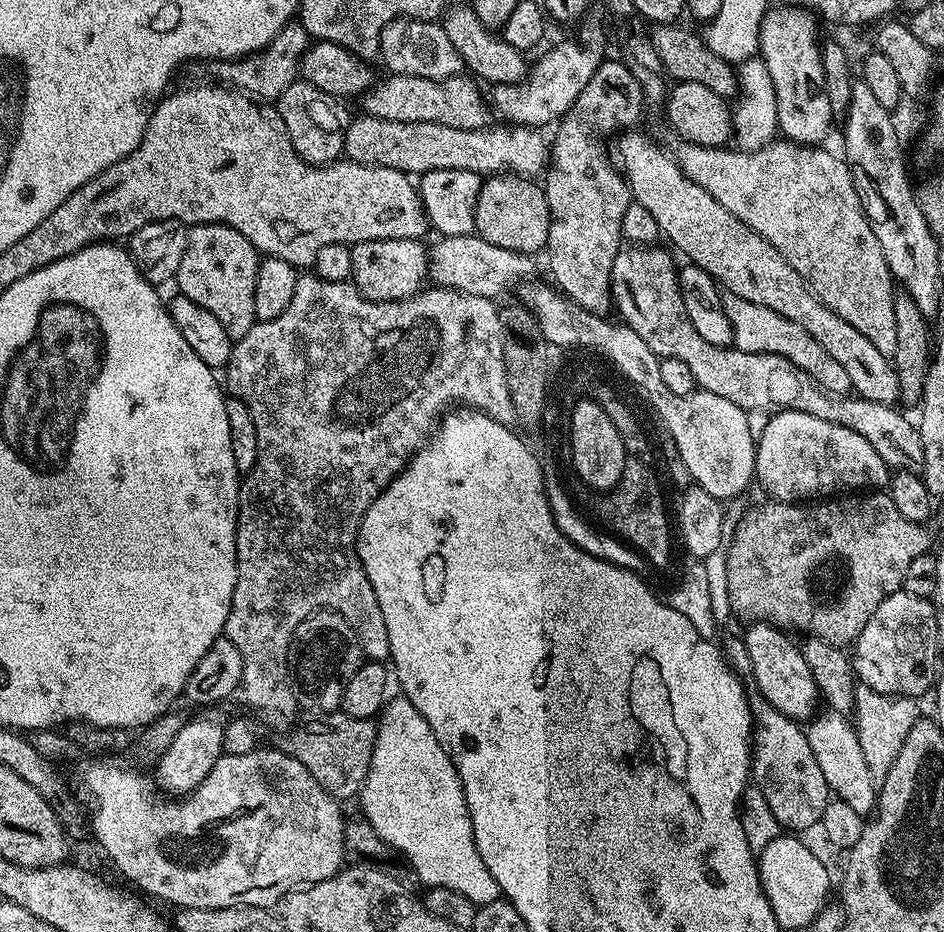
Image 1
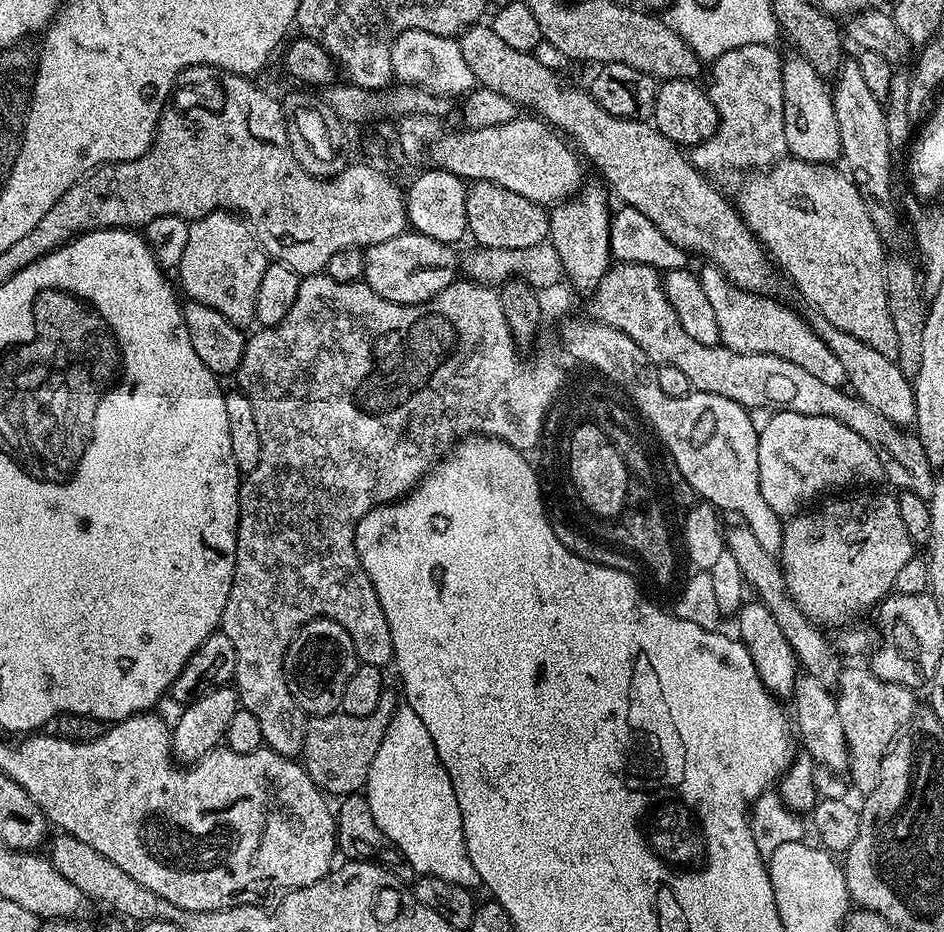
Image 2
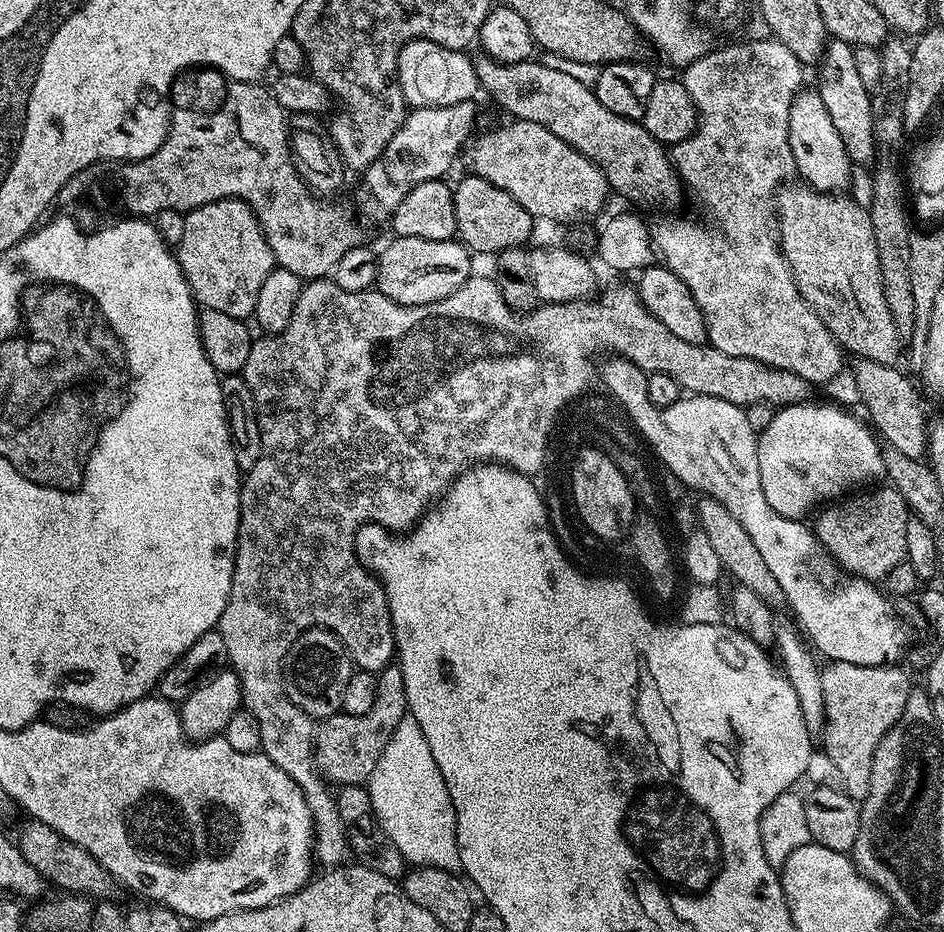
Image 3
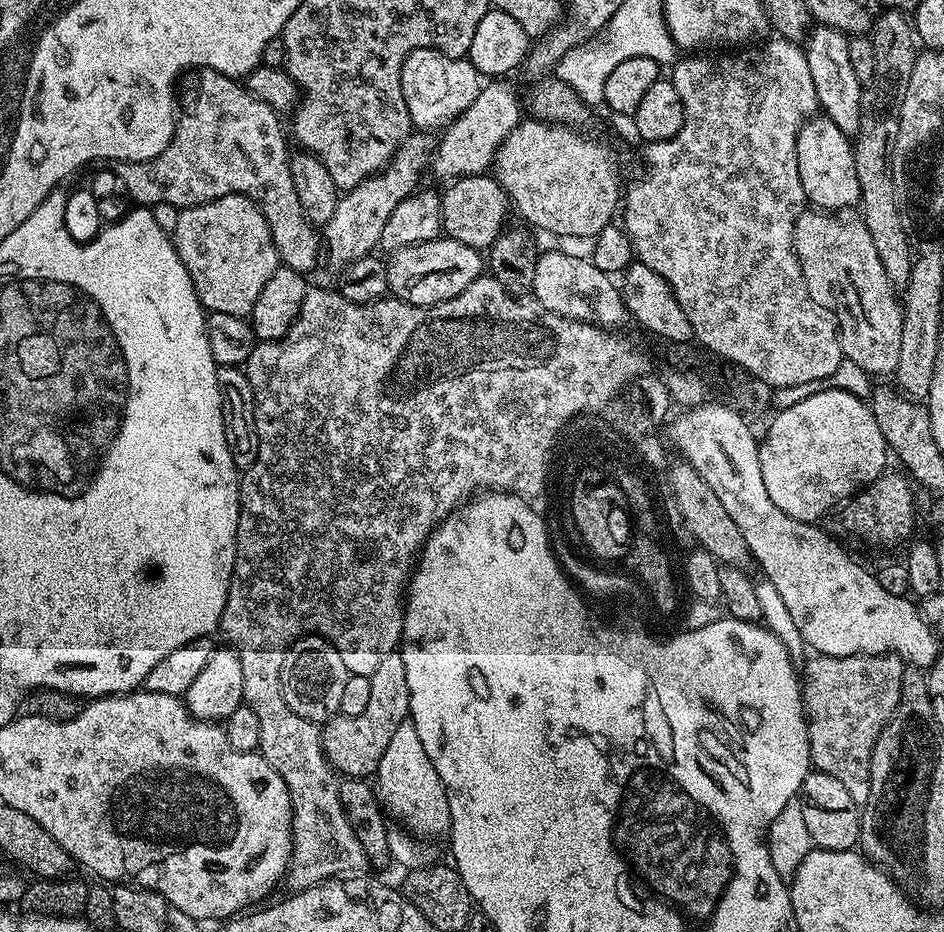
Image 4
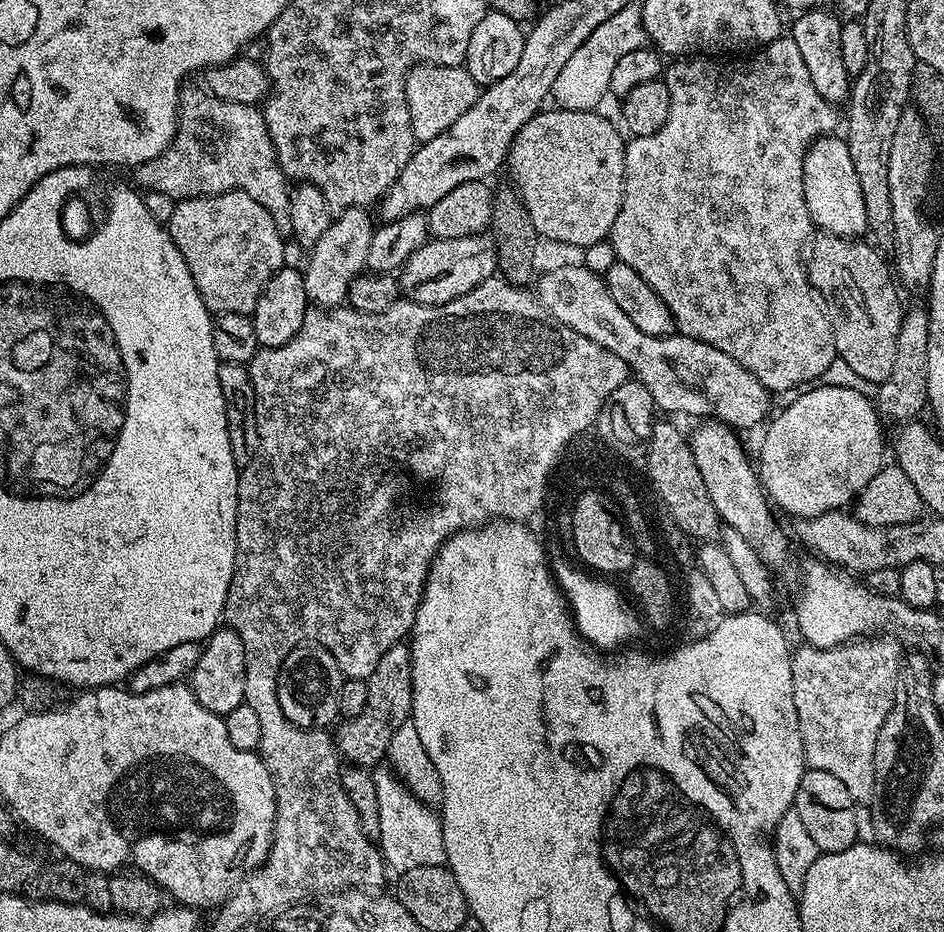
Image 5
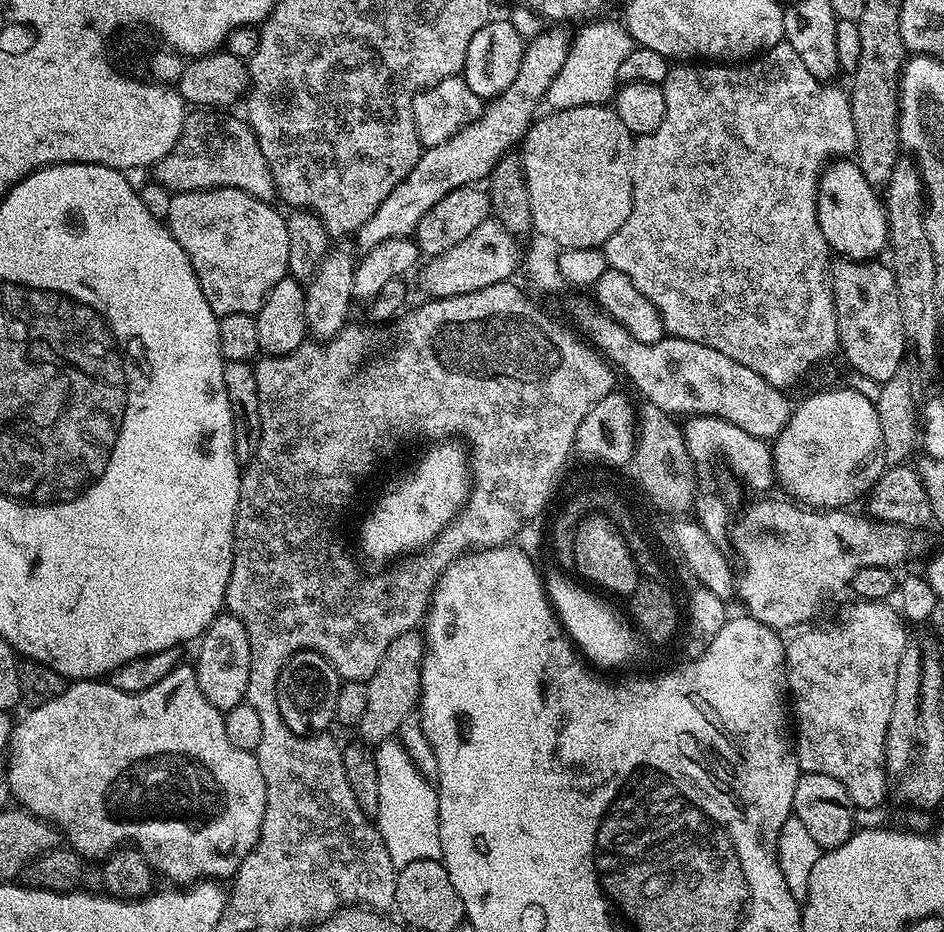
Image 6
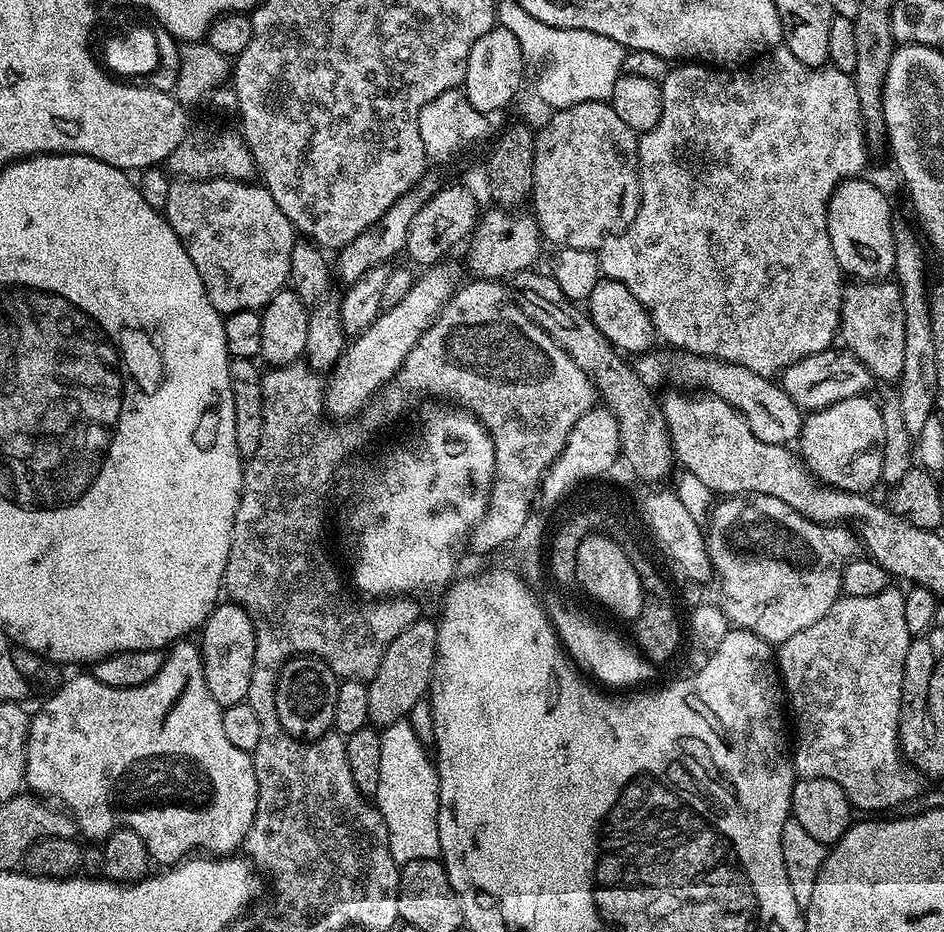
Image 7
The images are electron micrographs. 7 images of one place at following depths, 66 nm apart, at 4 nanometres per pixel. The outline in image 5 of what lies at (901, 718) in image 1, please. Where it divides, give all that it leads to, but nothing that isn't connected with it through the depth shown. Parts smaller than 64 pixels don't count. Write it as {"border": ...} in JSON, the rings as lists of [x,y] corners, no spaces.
{"border":[[[876,634],[871,638],[849,640],[836,648],[803,647],[797,647],[792,653],[792,685],[798,726],[802,734],[804,763],[814,771],[834,774],[846,786],[857,805],[871,805],[876,794],[876,743],[882,724],[895,704],[902,645],[887,634]]]}

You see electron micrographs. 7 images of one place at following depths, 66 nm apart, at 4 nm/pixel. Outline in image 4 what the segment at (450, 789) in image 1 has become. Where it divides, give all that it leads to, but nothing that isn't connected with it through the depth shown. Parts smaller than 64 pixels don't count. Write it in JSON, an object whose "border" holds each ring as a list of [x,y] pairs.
{"border":[[[411,719],[404,720],[402,726],[394,730],[386,751],[382,753],[382,762],[376,767],[374,787],[385,813],[392,815],[393,812],[398,819],[405,820],[400,822],[421,837],[436,838],[432,836],[440,836],[443,832],[445,835],[451,829],[448,791],[442,786],[442,778],[438,778],[438,770],[434,770],[434,762],[430,762]]]}

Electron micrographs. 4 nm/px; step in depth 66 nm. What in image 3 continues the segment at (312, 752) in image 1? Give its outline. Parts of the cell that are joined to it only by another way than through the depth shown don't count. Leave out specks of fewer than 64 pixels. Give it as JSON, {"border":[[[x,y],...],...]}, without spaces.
{"border":[[[389,666],[376,676],[378,694],[374,697],[374,706],[361,716],[345,716],[337,714],[327,717],[324,724],[315,733],[316,767],[325,781],[336,786],[346,784],[367,785],[374,774],[374,766],[378,766],[378,758],[382,758],[382,750],[386,750],[386,742],[390,742],[390,734],[398,727],[398,722],[408,712],[406,698],[406,682],[402,678],[402,670],[398,666]]]}

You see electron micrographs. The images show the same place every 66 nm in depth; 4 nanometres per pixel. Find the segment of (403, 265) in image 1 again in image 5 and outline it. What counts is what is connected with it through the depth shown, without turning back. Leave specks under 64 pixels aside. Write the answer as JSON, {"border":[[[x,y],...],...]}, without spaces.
{"border":[[[473,234],[462,238],[450,238],[449,240],[429,239],[405,262],[404,267],[399,269],[398,279],[400,291],[407,299],[415,304],[445,304],[454,298],[462,298],[474,286],[486,282],[486,278],[497,275],[496,241],[488,234]]]}

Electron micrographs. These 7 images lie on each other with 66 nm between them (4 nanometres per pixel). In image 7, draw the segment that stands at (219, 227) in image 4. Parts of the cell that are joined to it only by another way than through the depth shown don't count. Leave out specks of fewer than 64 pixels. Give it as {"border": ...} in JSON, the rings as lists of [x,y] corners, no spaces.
{"border":[[[176,178],[172,180],[170,198],[162,212],[174,234],[178,234],[184,243],[186,254],[190,254],[190,262],[194,262],[194,270],[198,270],[198,278],[202,278],[202,286],[216,312],[227,314],[263,310],[274,294],[285,291],[290,274],[294,229],[286,214],[278,210],[278,202],[274,202],[274,198],[270,198],[259,183],[223,178]]]}

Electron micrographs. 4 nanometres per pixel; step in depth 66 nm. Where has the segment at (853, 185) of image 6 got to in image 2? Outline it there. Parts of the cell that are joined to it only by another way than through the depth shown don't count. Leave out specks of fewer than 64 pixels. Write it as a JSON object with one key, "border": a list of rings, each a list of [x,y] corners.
{"border":[[[799,58],[785,59],[782,70],[782,90],[784,91],[784,125],[786,126],[786,146],[797,160],[811,164],[832,164],[841,159],[838,118],[834,114],[834,102],[830,84],[819,76],[810,62]]]}

